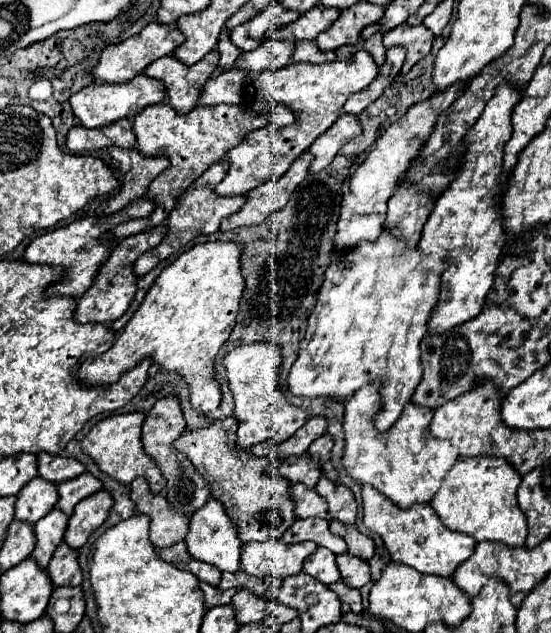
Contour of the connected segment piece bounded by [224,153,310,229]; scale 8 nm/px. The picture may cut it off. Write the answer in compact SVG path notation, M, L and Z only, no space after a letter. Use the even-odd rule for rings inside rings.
M302 153L286 171L286 175L282 175L282 179L276 181L268 181L260 187L256 187L254 191L246 193L246 203L242 205L242 209L228 217L224 221L224 229L234 229L234 227L250 227L250 225L258 225L262 223L268 215L272 215L274 211L282 209L290 195L294 193L294 189L302 183L302 179L306 177L310 165L310 155Z

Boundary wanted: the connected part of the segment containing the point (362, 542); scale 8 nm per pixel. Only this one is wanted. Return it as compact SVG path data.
M332 521L330 523L330 531L346 541L348 555L360 557L364 561L370 561L370 557L374 555L374 543L372 543L372 539L366 537L366 535L362 535L356 527L344 527L340 521Z

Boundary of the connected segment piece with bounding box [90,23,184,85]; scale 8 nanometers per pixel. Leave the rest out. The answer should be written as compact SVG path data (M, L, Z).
M150 23L146 25L138 35L122 41L122 43L116 43L116 45L108 45L102 53L100 53L100 61L98 65L90 71L92 77L96 81L102 81L102 83L124 83L124 81L130 81L130 77L136 77L138 73L142 73L152 61L156 61L158 57L164 57L164 55L172 55L176 47L180 47L184 43L184 35L174 27L174 25L158 25L158 23Z

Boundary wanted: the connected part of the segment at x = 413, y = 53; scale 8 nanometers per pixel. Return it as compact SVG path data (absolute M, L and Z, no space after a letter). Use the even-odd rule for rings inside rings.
M404 23L404 25L398 25L392 31L384 33L384 47L386 49L398 47L398 45L406 49L406 61L402 65L400 75L406 75L414 63L418 63L422 57L426 57L430 53L432 41L434 41L434 35L424 25L410 27Z

